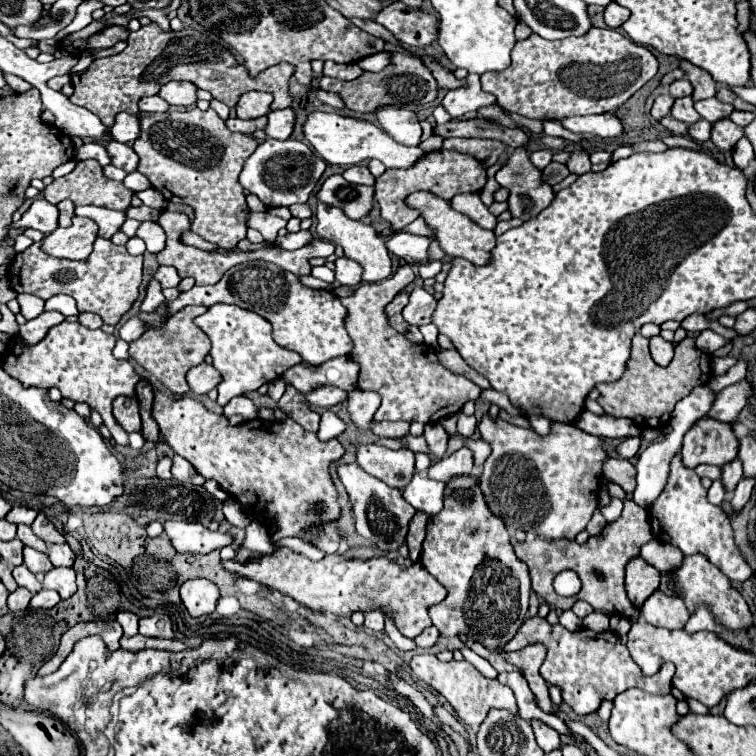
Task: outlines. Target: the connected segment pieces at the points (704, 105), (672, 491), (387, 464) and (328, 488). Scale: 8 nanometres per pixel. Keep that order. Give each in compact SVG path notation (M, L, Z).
M708 98L708 100L700 100L696 102L696 112L708 120L708 122L716 122L716 120L722 120L722 118L728 118L732 114L732 106L730 104L724 104L724 102L718 102L716 98Z
M680 452L670 462L670 476L666 480L666 488L648 506L648 516L650 516L652 532L658 540L680 548L684 554L696 554L696 552L704 554L732 582L744 582L746 578L752 576L750 566L744 562L742 554L734 544L730 520L726 518L720 506L714 506L706 500L706 488L702 488L700 478L694 476L694 470L682 464Z
M364 444L358 448L358 466L392 488L404 488L414 474L414 452Z
M156 394L154 406L152 406L152 418L158 422L160 438L170 446L170 450L172 450L174 454L186 458L186 460L198 470L198 474L202 474L204 478L216 480L216 482L220 484L220 488L222 488L226 494L230 494L230 496L246 510L248 516L258 518L258 520L262 520L262 516L264 516L264 524L266 524L268 528L274 528L274 532L270 532L270 540L272 540L272 542L280 540L280 538L284 538L284 536L296 536L296 538L300 538L300 540L304 540L304 542L314 544L318 550L322 550L322 552L326 552L326 554L334 554L334 552L340 548L340 538L342 538L340 532L338 532L340 504L338 504L338 490L336 490L336 486L334 486L334 482L332 482L332 478L330 478L330 464L342 458L344 448L342 448L342 444L340 444L336 438L334 438L334 440L328 440L328 442L322 442L322 440L316 438L316 434L306 432L306 430L304 430L300 424L296 424L290 416L286 416L286 420L282 420L282 424L278 424L276 420L260 420L260 418L254 418L254 420L246 420L246 422L242 422L242 424L238 424L238 426L230 426L228 420L226 420L226 416L220 416L220 414L210 412L206 406L202 406L198 400L194 400L194 398L190 398L190 396L174 398L174 396L168 396L168 394Z

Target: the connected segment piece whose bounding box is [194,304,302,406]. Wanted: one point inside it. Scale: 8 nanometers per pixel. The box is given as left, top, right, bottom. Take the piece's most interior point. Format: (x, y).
(243, 351)

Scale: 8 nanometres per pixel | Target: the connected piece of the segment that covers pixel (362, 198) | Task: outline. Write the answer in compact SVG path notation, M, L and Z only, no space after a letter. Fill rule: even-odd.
M340 174L330 176L316 194L318 202L342 208L342 212L346 212L346 216L350 216L352 220L360 220L370 212L372 196L372 186L348 184Z

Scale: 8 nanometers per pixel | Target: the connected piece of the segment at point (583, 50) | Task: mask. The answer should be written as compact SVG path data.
M590 28L586 36L568 36L566 40L544 40L538 34L530 34L526 40L516 42L512 48L512 64L502 72L482 74L482 90L496 96L498 104L514 114L536 120L560 120L566 116L600 114L622 106L636 90L640 90L658 72L656 56L630 38L612 28Z

